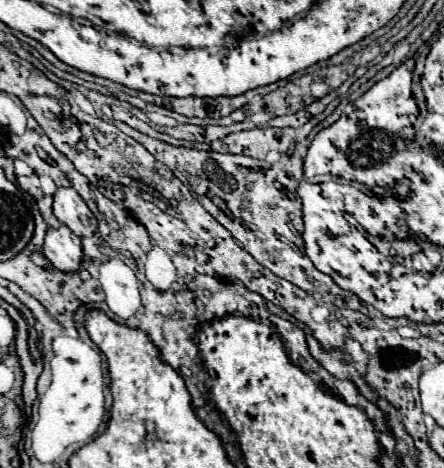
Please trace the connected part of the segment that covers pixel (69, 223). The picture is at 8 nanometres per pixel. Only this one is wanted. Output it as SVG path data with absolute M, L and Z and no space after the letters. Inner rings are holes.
M57 188L53 196L53 214L61 224L65 224L77 238L93 236L97 230L97 220L83 202L83 198L73 188Z

